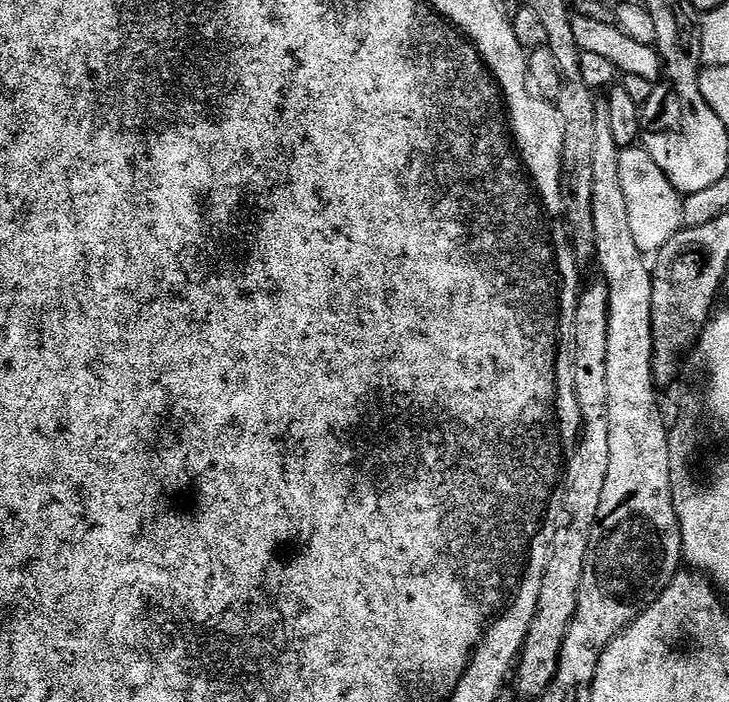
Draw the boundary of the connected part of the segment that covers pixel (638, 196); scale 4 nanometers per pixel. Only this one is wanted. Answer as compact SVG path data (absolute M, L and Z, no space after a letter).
M642 146L621 151L620 177L622 194L626 194L626 210L630 214L630 231L634 233L634 242L638 242L641 253L655 254L662 246L666 246L666 242L670 242L670 238L674 238L674 234L684 224L682 194Z

